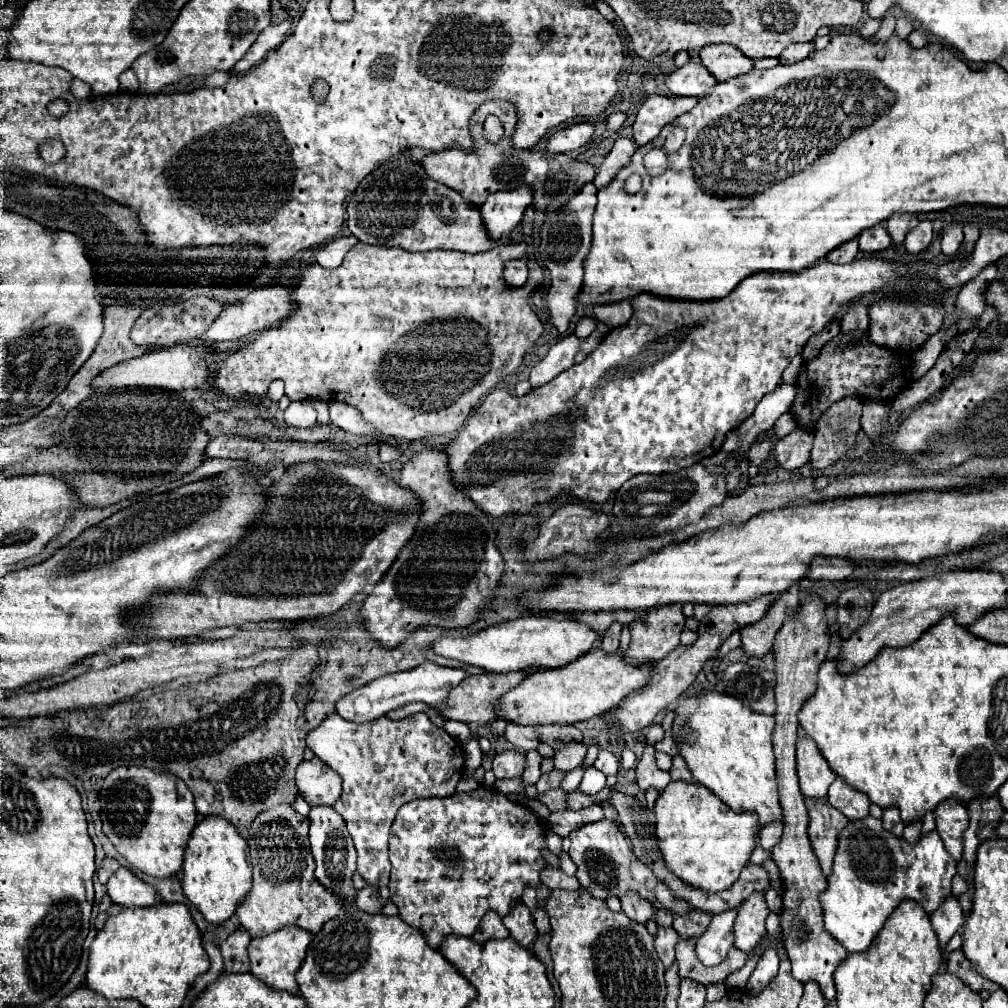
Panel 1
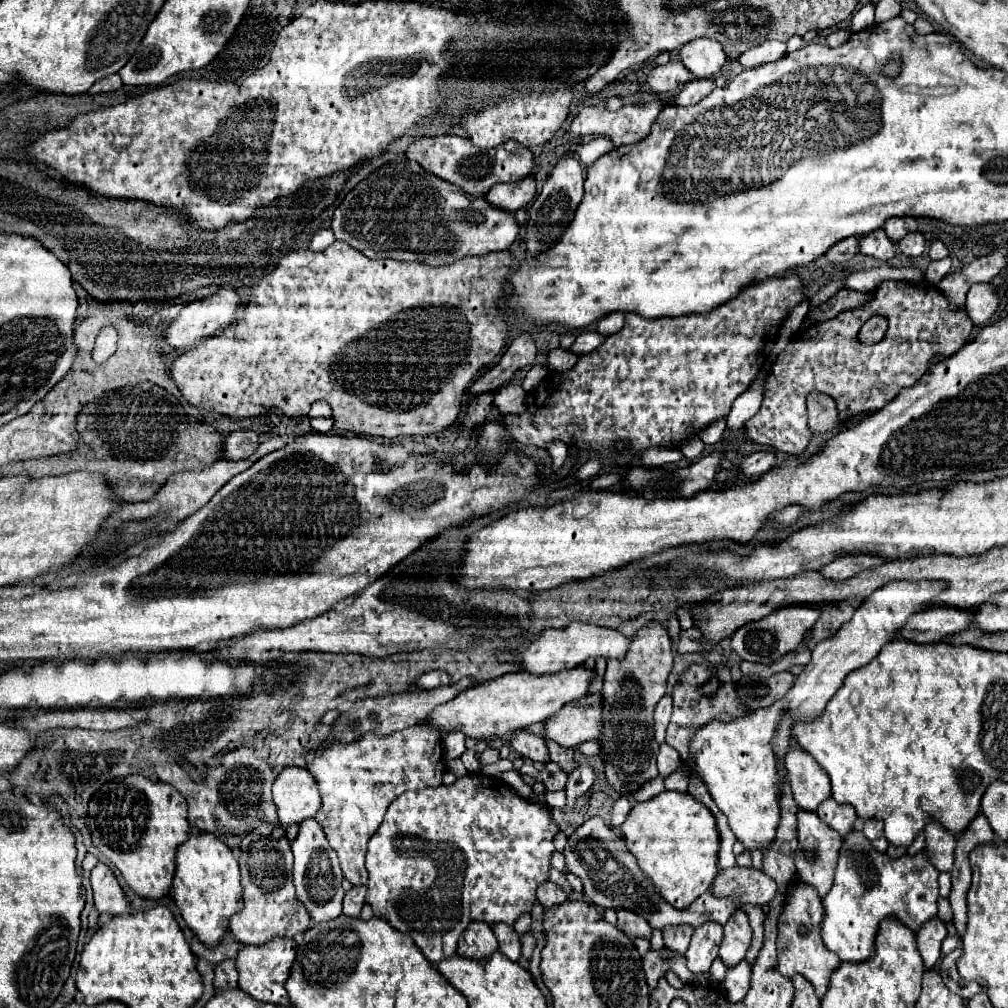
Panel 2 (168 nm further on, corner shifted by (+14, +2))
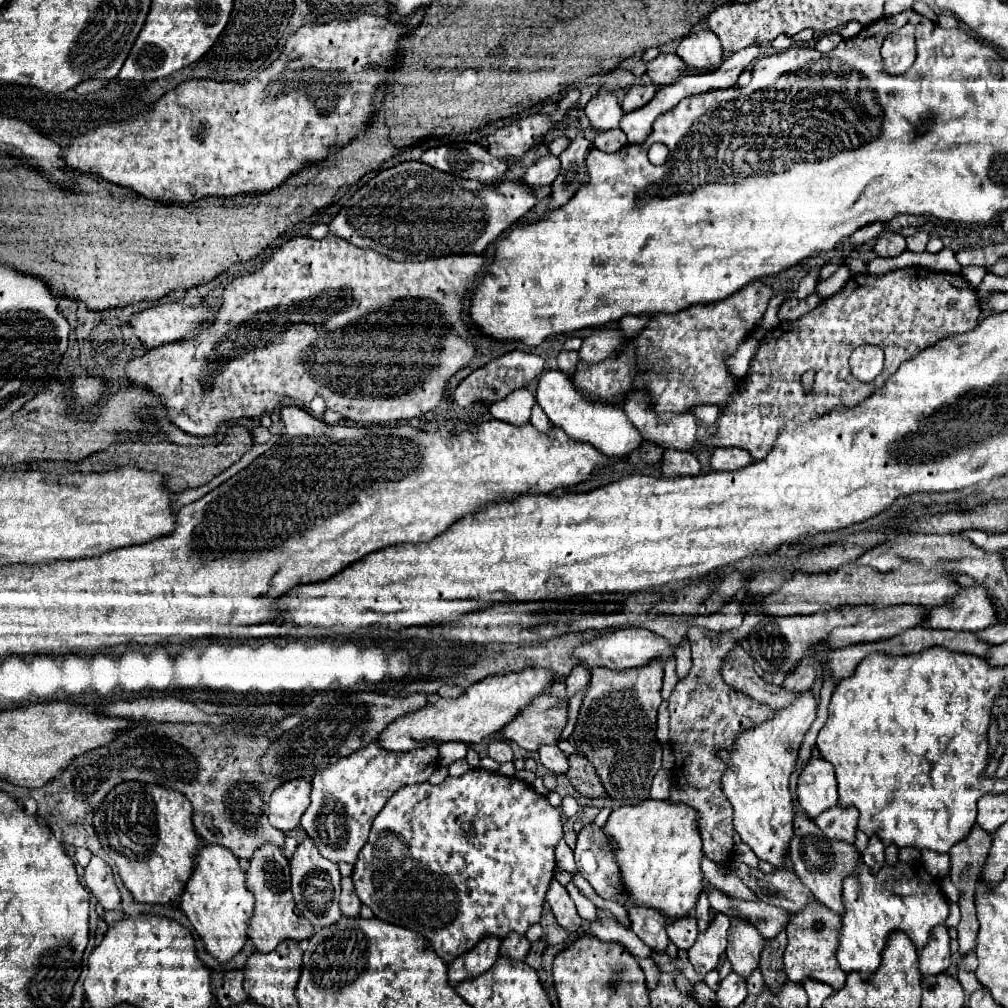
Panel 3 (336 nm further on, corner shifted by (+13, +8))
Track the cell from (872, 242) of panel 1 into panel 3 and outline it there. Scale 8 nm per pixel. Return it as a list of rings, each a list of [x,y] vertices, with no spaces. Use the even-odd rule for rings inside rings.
[[[883,232],[877,238],[875,250],[877,256],[899,256],[905,252],[905,238],[901,234],[891,234],[891,232]]]

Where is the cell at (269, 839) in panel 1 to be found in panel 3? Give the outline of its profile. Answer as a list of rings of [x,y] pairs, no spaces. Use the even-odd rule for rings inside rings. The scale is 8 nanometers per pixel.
[[[265,844],[253,854],[247,870],[247,888],[251,888],[255,896],[255,914],[249,922],[247,934],[259,952],[271,952],[283,940],[301,942],[313,936],[311,922],[305,922],[305,916],[297,910],[289,890],[289,860],[277,846]]]

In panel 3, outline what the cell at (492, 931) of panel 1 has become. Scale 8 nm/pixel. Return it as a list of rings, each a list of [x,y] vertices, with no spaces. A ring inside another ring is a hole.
[[[485,938],[473,950],[455,958],[449,964],[449,984],[455,988],[461,980],[475,978],[487,968],[491,968],[499,956],[499,938]]]

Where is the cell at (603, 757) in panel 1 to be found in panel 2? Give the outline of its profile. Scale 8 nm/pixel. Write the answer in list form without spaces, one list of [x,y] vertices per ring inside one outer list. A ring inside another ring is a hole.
[[[578,764],[572,774],[568,774],[566,784],[566,796],[568,796],[568,808],[574,806],[574,802],[594,784],[594,768],[590,764]]]

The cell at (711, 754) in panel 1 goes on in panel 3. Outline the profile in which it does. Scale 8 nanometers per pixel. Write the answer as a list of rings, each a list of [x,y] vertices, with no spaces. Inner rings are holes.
[[[803,692],[789,708],[775,712],[773,720],[741,732],[737,736],[735,750],[721,752],[721,758],[729,764],[727,772],[723,774],[723,792],[735,810],[733,826],[741,834],[741,840],[757,854],[757,858],[775,868],[783,868],[791,836],[795,834],[795,806],[789,792],[789,776],[795,770],[803,736],[813,724],[815,714],[817,706],[813,694]]]

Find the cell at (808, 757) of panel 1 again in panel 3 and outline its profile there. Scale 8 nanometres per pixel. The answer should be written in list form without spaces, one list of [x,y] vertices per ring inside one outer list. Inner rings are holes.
[[[811,758],[797,784],[797,800],[807,818],[815,818],[839,800],[833,766],[823,758]]]

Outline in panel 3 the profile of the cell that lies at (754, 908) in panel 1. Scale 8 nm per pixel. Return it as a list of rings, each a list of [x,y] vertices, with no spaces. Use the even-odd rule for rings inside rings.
[[[731,918],[729,936],[727,936],[727,958],[733,964],[733,970],[739,976],[749,978],[749,974],[759,966],[759,958],[765,946],[765,938],[759,934],[753,924],[739,918]]]

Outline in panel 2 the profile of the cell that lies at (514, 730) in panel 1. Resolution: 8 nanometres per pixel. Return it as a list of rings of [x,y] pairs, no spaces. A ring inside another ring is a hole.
[[[516,730],[512,732],[512,738],[510,738],[510,746],[524,758],[530,758],[530,760],[538,760],[538,762],[548,762],[548,750],[546,750],[546,744],[544,744],[544,738],[538,736],[538,734],[532,734],[530,730]]]

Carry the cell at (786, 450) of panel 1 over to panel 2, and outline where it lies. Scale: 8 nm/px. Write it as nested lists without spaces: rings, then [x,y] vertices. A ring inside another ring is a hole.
[[[758,450],[750,456],[744,458],[742,462],[742,472],[750,478],[760,478],[762,472],[768,472],[776,466],[776,454],[774,452],[768,452],[768,450]]]

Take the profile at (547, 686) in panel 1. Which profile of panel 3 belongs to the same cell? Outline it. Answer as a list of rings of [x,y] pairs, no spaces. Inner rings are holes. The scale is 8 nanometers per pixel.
[[[525,668],[519,674],[513,672],[507,676],[489,676],[469,686],[467,692],[459,698],[439,698],[435,704],[429,702],[421,710],[401,716],[379,734],[379,742],[383,748],[389,748],[389,752],[411,752],[417,748],[417,742],[475,744],[499,732],[509,720],[517,716],[519,710],[523,710],[531,702],[533,696],[549,692],[551,686],[553,676],[549,670],[543,668]]]

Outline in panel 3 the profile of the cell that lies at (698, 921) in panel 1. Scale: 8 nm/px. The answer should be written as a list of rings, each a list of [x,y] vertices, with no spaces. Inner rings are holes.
[[[689,916],[689,918],[673,920],[671,924],[667,924],[667,936],[679,950],[691,948],[691,944],[695,944],[695,938],[697,938],[697,922],[695,922],[695,918]]]

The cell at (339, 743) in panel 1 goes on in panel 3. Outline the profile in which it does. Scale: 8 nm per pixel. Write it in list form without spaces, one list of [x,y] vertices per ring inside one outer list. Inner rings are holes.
[[[371,742],[367,748],[339,760],[337,764],[317,772],[311,780],[311,804],[301,818],[301,828],[315,840],[315,846],[331,862],[355,864],[359,850],[365,846],[371,824],[395,790],[407,784],[427,782],[439,766],[437,744],[411,750],[407,754],[393,754]]]

